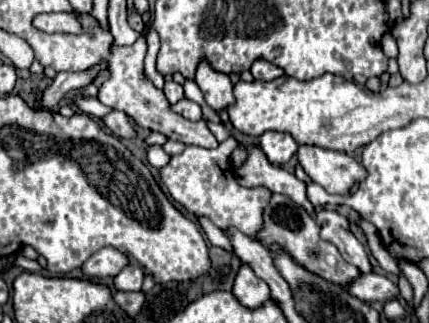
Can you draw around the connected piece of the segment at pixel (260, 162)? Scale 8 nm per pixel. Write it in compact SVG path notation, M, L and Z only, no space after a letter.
M243 145L247 151L247 159L241 167L235 169L235 181L243 187L267 187L271 193L281 193L291 197L297 205L307 209L307 213L315 213L313 205L305 197L305 183L299 181L293 173L285 171L279 165L269 163L261 147Z

